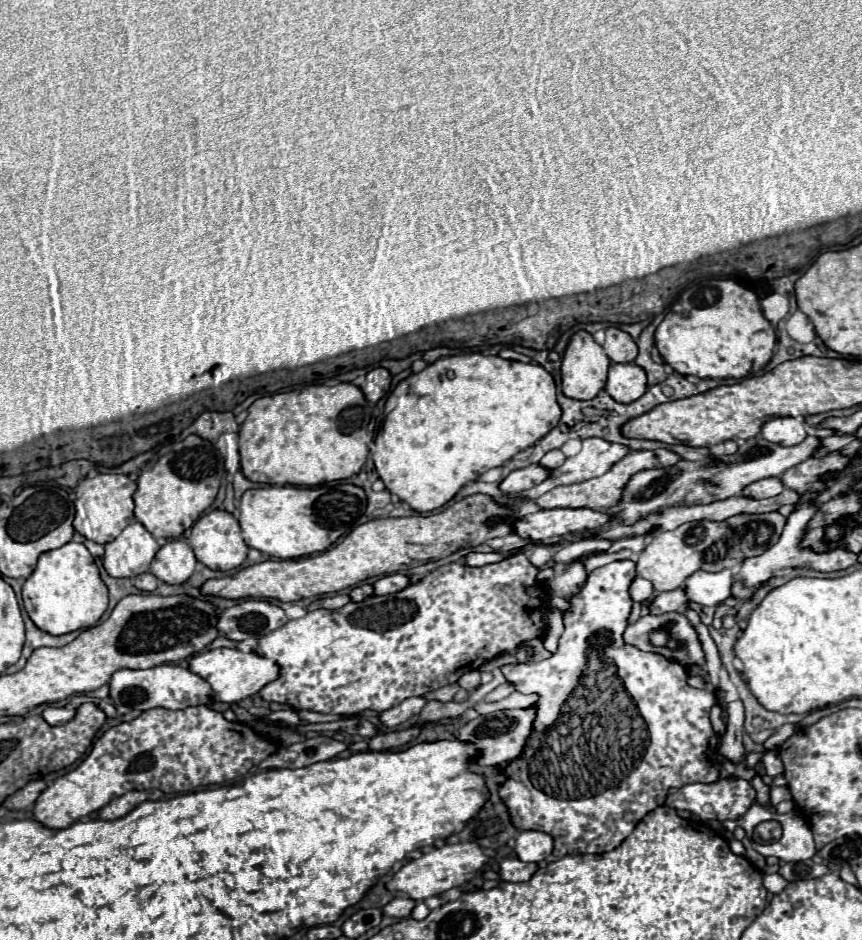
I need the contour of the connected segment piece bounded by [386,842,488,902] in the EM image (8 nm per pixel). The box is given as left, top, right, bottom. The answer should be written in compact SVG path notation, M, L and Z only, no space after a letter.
M476 842L446 844L442 848L436 848L436 850L422 854L416 860L406 862L400 868L400 872L396 872L392 876L392 880L386 884L386 888L390 892L404 892L416 902L424 902L430 896L438 896L450 888L456 888L456 886L470 882L474 878L474 874L478 874L486 862L488 862L488 856L484 854L482 846L478 846Z

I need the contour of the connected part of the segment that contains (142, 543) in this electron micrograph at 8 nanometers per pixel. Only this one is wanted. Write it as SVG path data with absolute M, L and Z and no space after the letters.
M132 522L122 530L122 534L114 542L106 544L104 568L112 578L136 578L150 570L150 562L158 550L160 550L158 540L140 522Z

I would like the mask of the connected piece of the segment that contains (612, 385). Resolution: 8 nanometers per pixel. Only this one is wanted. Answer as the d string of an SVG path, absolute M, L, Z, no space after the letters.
M612 364L604 390L616 402L630 404L648 390L646 372L636 364Z

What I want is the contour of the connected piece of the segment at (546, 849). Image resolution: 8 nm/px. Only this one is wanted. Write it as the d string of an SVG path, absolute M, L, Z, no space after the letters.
M536 830L520 832L516 838L516 854L522 862L542 862L552 854L552 836Z

